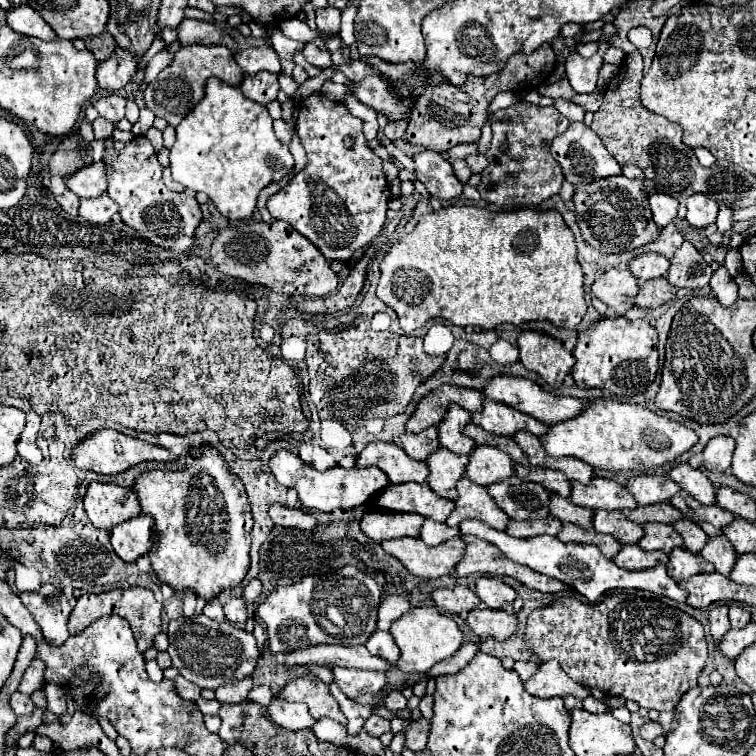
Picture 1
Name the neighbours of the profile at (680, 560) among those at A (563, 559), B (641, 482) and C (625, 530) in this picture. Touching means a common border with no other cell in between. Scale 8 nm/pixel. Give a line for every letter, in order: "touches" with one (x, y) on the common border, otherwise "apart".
A: touches (671, 576)
B: apart
C: apart

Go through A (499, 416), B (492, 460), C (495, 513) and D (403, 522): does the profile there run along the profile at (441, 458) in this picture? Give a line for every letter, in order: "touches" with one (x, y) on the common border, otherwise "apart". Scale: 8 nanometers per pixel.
A: apart
B: touches (466, 465)
C: touches (455, 489)
D: apart

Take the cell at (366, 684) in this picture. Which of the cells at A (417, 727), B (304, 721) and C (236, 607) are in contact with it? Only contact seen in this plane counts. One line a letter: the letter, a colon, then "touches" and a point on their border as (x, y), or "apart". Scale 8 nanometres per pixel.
A: apart
B: apart
C: apart

